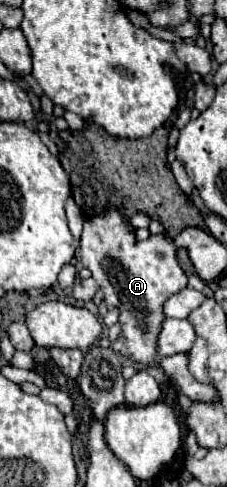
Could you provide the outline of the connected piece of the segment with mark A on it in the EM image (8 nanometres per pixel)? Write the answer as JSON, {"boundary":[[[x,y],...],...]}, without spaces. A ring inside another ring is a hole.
{"boundary":[[[107,210],[85,222],[81,234],[81,262],[93,272],[93,278],[105,292],[109,308],[121,310],[121,336],[111,346],[125,358],[141,362],[145,366],[157,366],[157,336],[161,330],[163,302],[187,286],[187,276],[181,270],[175,250],[179,240],[167,240],[163,234],[149,236],[145,242],[137,242],[129,224],[119,210]]]}

